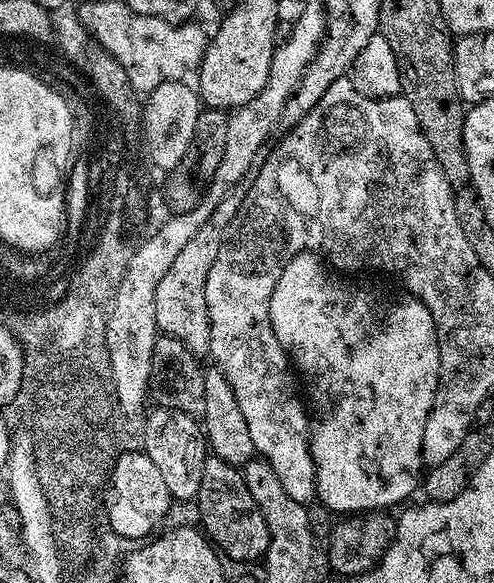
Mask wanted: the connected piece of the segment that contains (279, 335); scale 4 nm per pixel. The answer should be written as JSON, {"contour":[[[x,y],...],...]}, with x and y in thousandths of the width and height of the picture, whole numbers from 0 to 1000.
{"contour":[[[609,431],[577,451],[565,468],[565,482],[557,482],[557,496],[549,503],[549,530],[545,549],[553,559],[553,578],[563,590],[579,595],[583,614],[591,628],[609,635],[607,648],[626,655],[626,678],[634,683],[632,703],[644,712],[632,720],[626,736],[626,775],[638,798],[642,813],[640,854],[666,877],[682,880],[729,880],[735,877],[779,877],[796,873],[802,863],[812,863],[836,840],[846,840],[856,822],[856,796],[852,792],[852,765],[856,763],[856,736],[864,729],[864,715],[877,700],[885,655],[889,654],[889,592],[885,590],[885,566],[881,551],[856,523],[852,513],[838,513],[826,503],[812,508],[785,506],[763,492],[745,492],[739,485],[713,485],[713,477],[692,475],[652,439],[630,432]]]}

